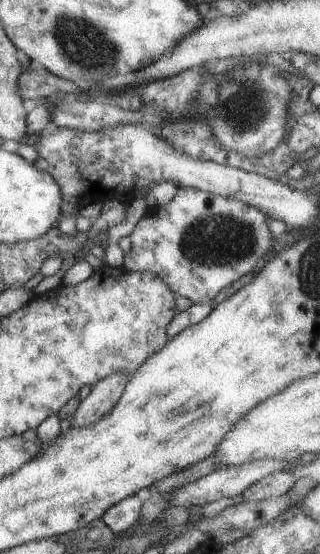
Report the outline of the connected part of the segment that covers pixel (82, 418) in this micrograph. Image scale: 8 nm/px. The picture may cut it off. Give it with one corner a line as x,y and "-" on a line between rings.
117,371
95,382
87,396
77,405
77,410
71,416
70,426
83,428
105,416
123,394
127,381
127,375

